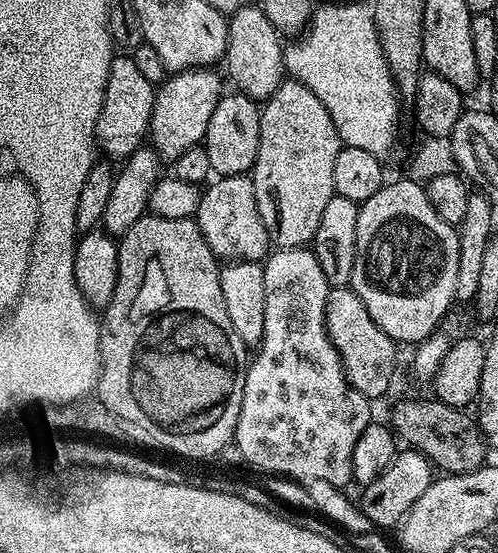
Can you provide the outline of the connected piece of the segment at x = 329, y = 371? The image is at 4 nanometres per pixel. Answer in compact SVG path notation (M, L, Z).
M286 246L277 248L264 259L263 265L263 288L267 288L267 297L263 307L263 340L260 346L256 347L254 356L248 363L245 372L245 383L243 384L243 404L239 408L239 420L233 433L233 442L239 446L242 452L241 462L250 462L257 470L263 470L266 475L284 476L290 480L296 480L301 484L310 484L315 480L325 480L330 484L340 488L350 485L353 469L351 468L351 456L353 455L353 445L355 440L365 429L370 426L369 418L370 399L364 398L353 385L345 378L345 369L341 366L339 352L331 344L329 333L325 331L325 305L327 296L331 289L327 276L323 276L323 268L319 268L319 260L315 260L312 249L304 246Z

